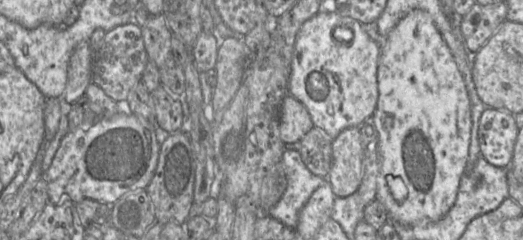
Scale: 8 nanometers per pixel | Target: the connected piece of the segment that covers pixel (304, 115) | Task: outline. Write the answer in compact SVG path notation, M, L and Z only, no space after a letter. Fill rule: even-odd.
M287 95L281 105L279 130L284 143L295 143L314 127L307 108L292 95Z

